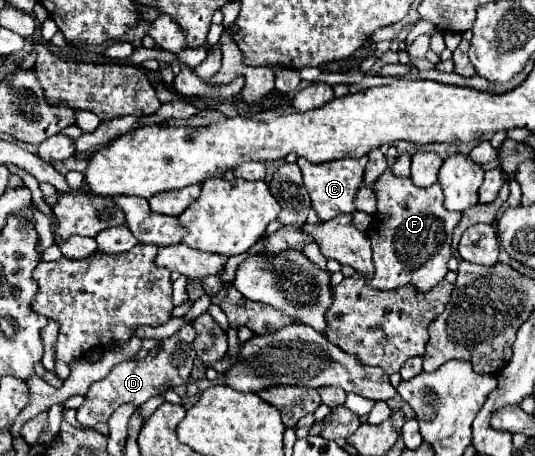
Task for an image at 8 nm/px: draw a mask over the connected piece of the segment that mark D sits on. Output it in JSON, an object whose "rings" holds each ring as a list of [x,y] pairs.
{"rings":[[[185,324],[175,336],[163,340],[159,350],[151,350],[145,360],[127,360],[127,362],[117,364],[103,380],[91,384],[91,388],[85,396],[85,402],[77,408],[77,420],[83,426],[93,428],[99,422],[107,422],[109,416],[121,404],[141,406],[151,396],[159,396],[169,388],[185,384],[189,374],[191,374],[193,360],[195,360],[195,350],[193,350],[193,344],[191,344],[193,338],[195,338],[195,330],[189,324]]]}

